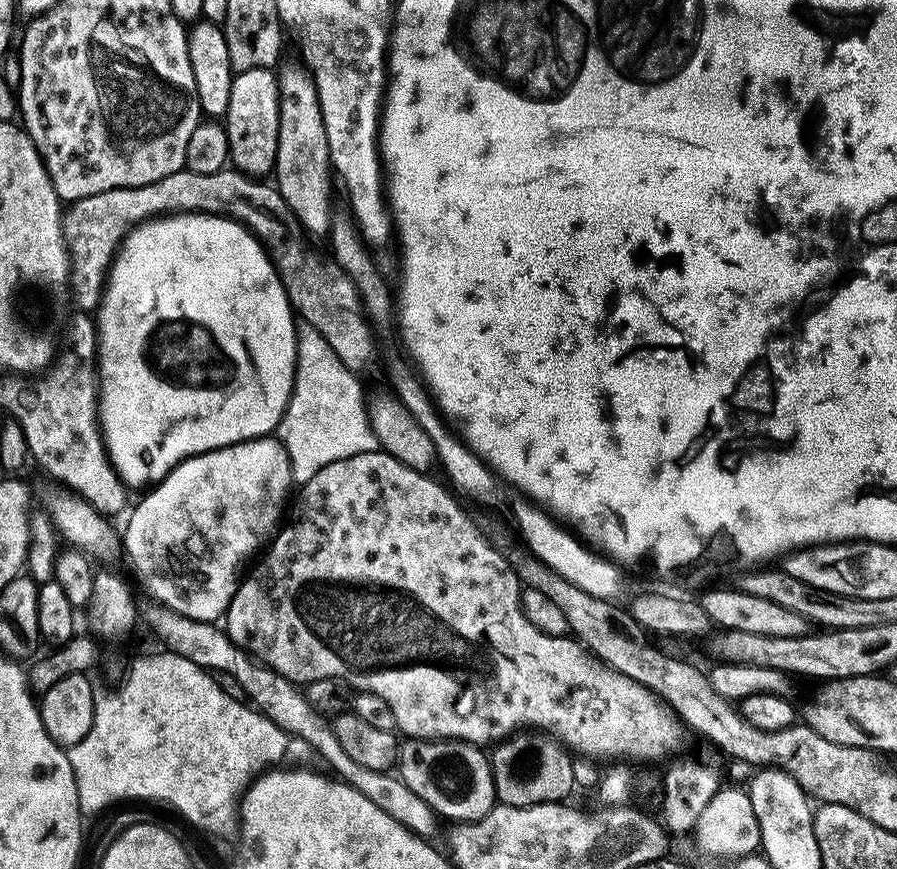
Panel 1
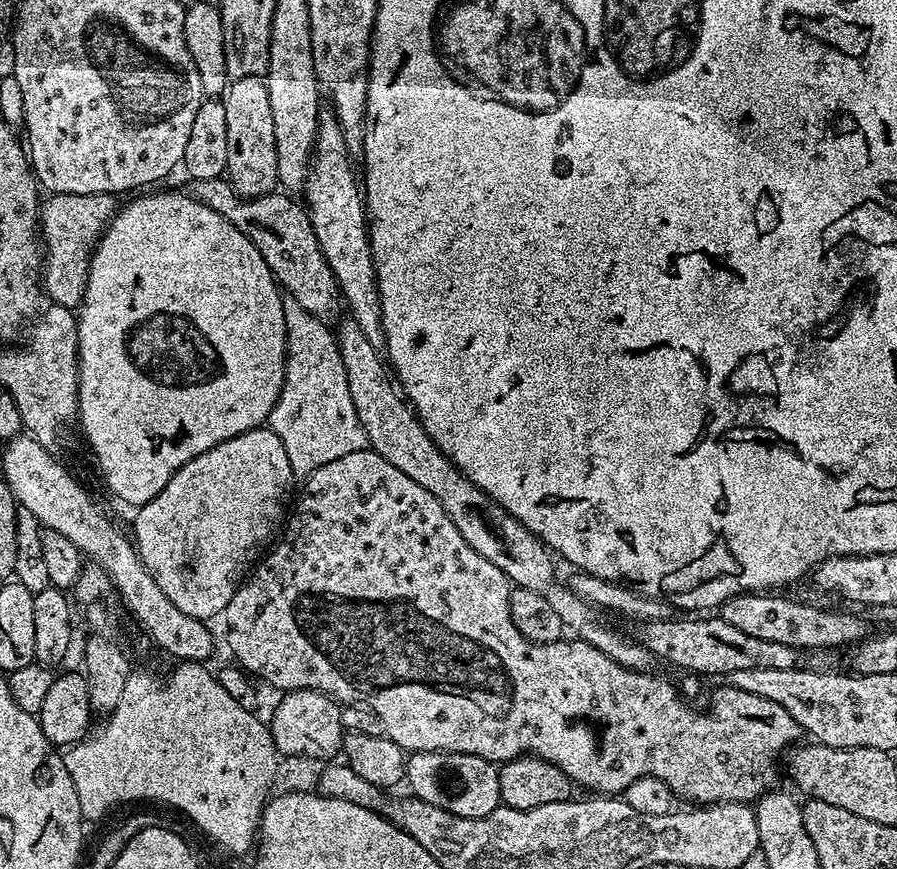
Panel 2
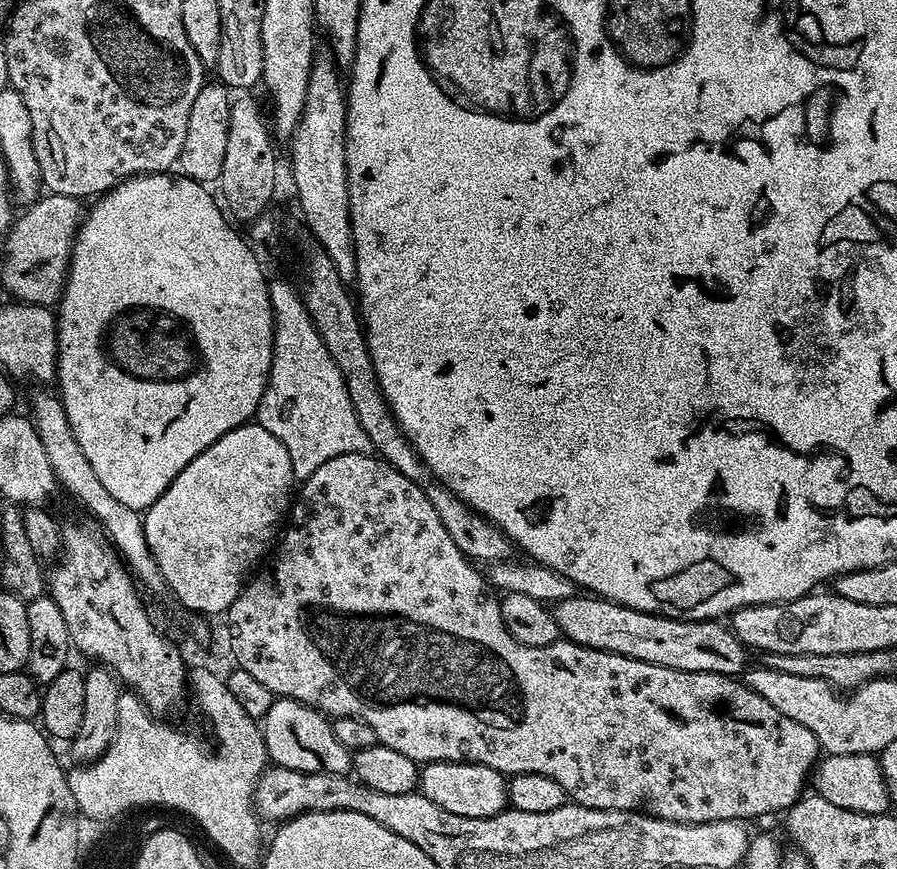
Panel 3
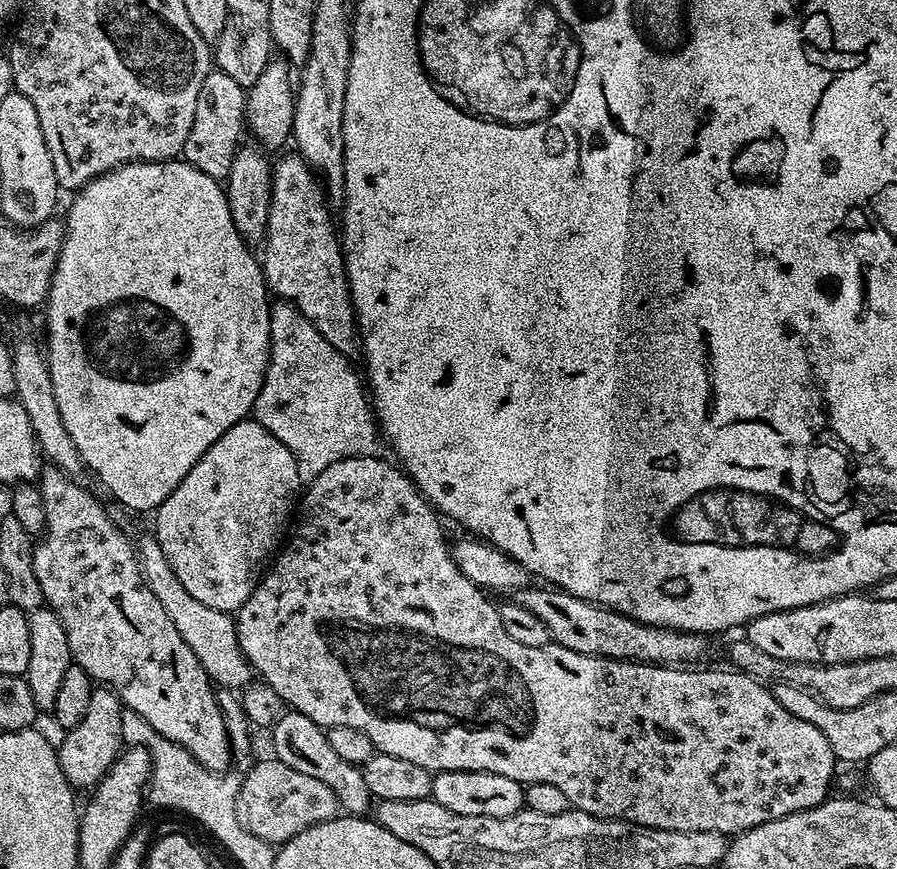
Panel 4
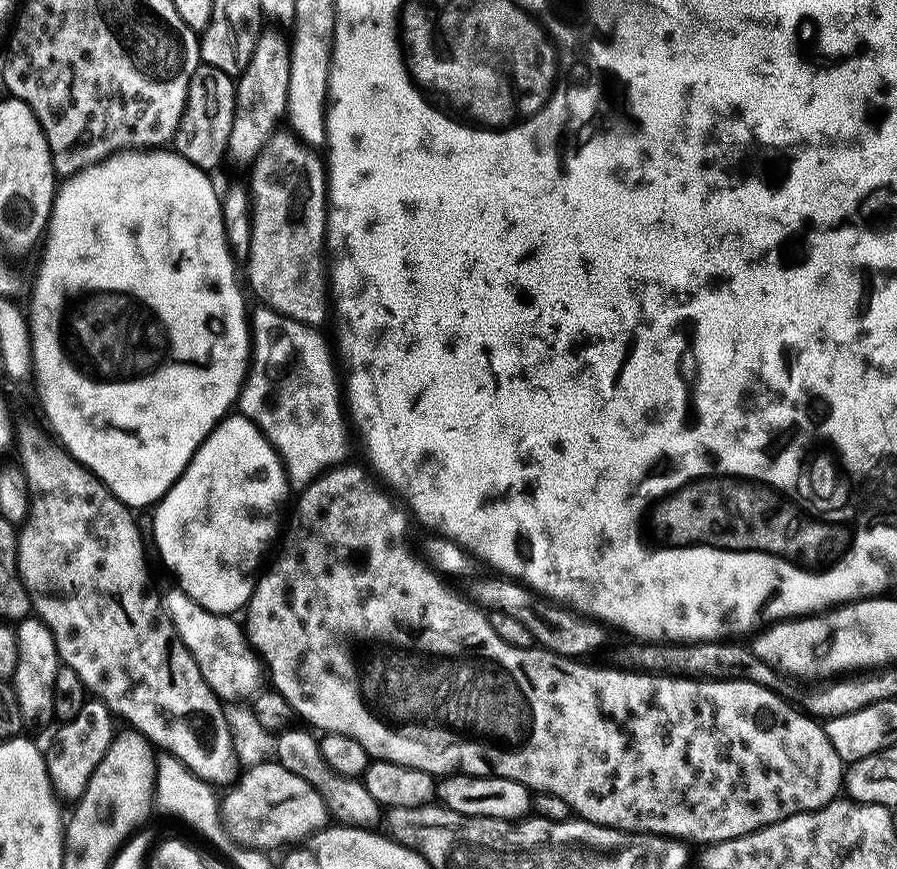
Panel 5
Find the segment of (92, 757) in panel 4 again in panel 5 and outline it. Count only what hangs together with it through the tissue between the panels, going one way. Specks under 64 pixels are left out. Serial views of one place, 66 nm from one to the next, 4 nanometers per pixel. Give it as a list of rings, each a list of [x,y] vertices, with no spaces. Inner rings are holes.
[[[88,698],[74,719],[63,721],[59,725],[60,729],[57,730],[52,745],[46,748],[46,759],[53,793],[61,801],[75,802],[86,790],[90,774],[94,774],[98,762],[102,762],[102,754],[106,754],[112,741],[114,735],[112,723],[114,723],[112,711],[101,700]]]

